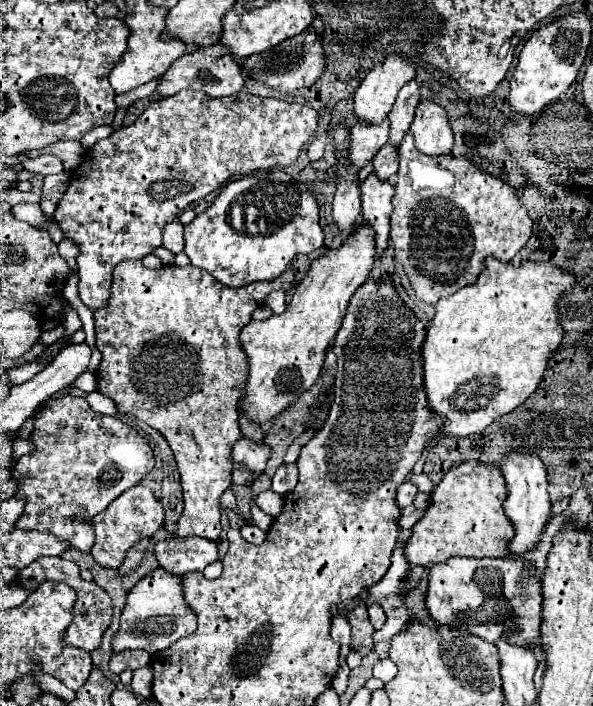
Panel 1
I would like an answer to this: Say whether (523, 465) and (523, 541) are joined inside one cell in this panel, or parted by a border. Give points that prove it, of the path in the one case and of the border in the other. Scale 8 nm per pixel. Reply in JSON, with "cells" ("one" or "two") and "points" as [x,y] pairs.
{"cells":"one","points":[[532,486],[528,535]]}

